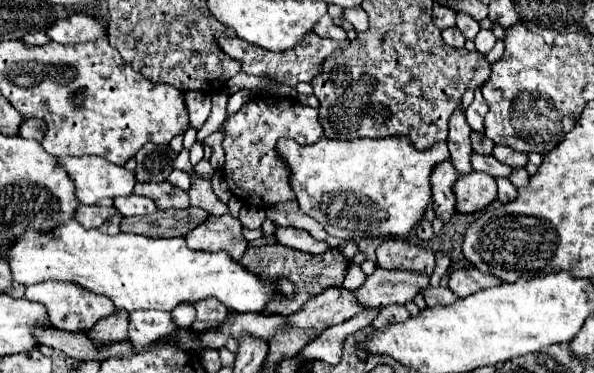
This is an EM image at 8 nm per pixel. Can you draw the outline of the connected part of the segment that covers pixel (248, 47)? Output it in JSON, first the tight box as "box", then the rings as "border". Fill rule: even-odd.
{"box":[218,32,350,86],"border":[[[310,32],[308,36],[304,36],[304,40],[300,44],[296,44],[292,50],[284,50],[284,52],[270,52],[270,50],[264,50],[260,46],[254,46],[254,44],[248,44],[246,40],[238,40],[238,38],[220,38],[218,40],[218,46],[228,52],[228,56],[232,56],[234,60],[240,60],[242,62],[242,72],[246,74],[254,74],[254,76],[264,76],[264,78],[272,78],[280,84],[286,84],[286,86],[296,86],[298,82],[312,82],[318,74],[320,74],[320,68],[324,64],[324,60],[340,50],[340,48],[346,48],[350,44],[350,40],[346,38],[342,42],[336,42],[336,40],[326,40],[326,38],[320,38],[318,34]]]}

